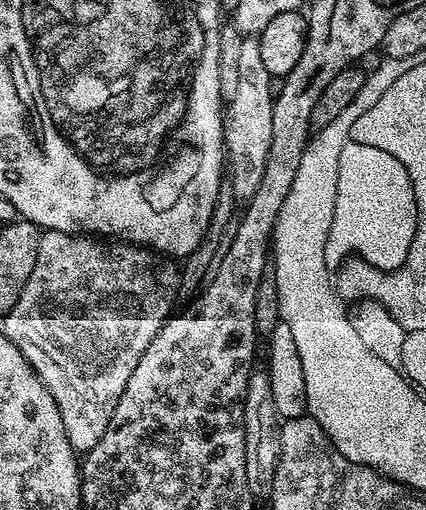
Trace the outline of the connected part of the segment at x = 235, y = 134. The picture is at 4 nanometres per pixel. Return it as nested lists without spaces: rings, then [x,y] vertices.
[[[255,36],[244,37],[239,57],[238,91],[226,102],[224,110],[224,152],[226,154],[226,177],[237,202],[247,203],[258,191],[262,174],[266,172],[266,155],[270,155],[270,135],[274,135],[274,79],[262,63],[262,47]]]

